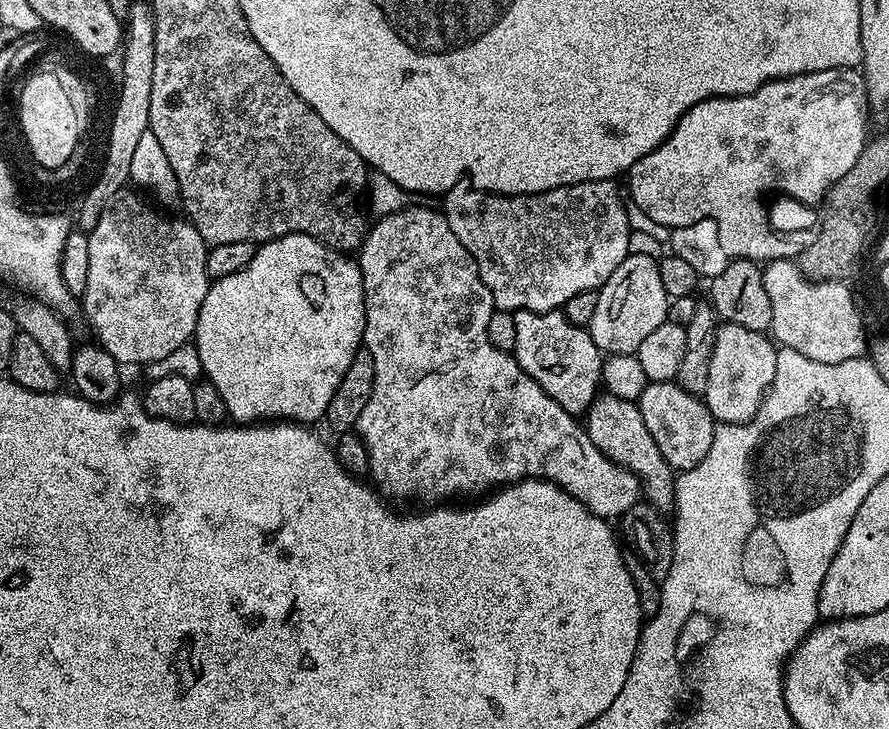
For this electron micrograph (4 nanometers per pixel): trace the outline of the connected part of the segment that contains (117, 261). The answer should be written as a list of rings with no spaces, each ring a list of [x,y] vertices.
[[[139,191],[119,192],[102,210],[98,226],[88,233],[90,270],[86,270],[86,290],[82,297],[84,316],[89,326],[100,335],[100,347],[108,351],[120,366],[147,366],[187,345],[196,335],[198,314],[208,293],[209,245],[204,243],[202,234],[198,234],[187,219],[171,220],[155,210],[160,211]]]

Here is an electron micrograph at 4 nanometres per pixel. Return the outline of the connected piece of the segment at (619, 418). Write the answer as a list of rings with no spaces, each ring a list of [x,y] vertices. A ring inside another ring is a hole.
[[[602,392],[592,401],[584,415],[585,432],[604,454],[615,464],[631,470],[641,482],[645,501],[659,512],[671,511],[675,507],[676,483],[674,470],[669,466],[657,442],[643,421],[639,405],[632,400],[618,398]]]

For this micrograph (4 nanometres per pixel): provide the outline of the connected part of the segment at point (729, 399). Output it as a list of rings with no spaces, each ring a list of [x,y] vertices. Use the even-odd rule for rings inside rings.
[[[727,322],[717,327],[714,354],[710,354],[710,386],[706,386],[702,397],[713,420],[722,424],[744,424],[756,417],[765,392],[774,382],[777,351],[777,345],[765,333]]]

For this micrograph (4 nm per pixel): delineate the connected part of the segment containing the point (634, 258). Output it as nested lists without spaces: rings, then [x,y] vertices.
[[[633,251],[618,266],[618,270],[614,270],[614,274],[610,274],[607,282],[596,292],[596,297],[598,298],[598,306],[594,310],[594,318],[590,318],[586,327],[588,333],[594,338],[594,346],[598,346],[605,354],[635,354],[638,346],[642,346],[643,340],[653,330],[658,330],[658,326],[665,324],[668,319],[670,297],[662,287],[662,278],[658,275],[658,260],[655,255],[652,257],[647,256],[644,252]]]

